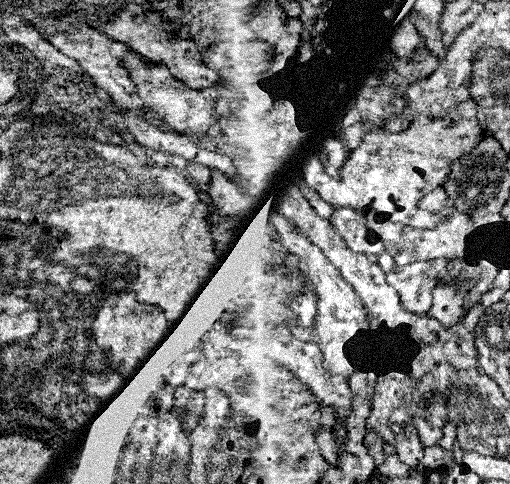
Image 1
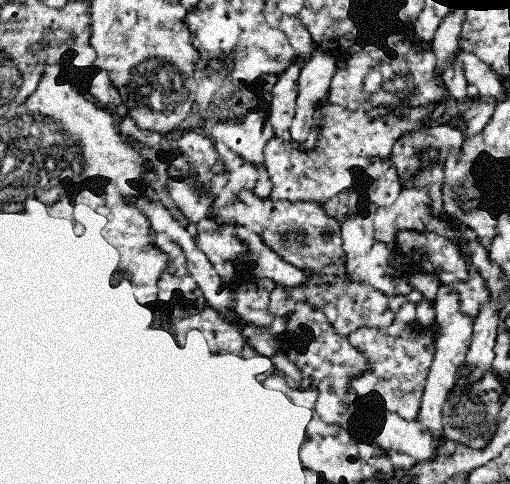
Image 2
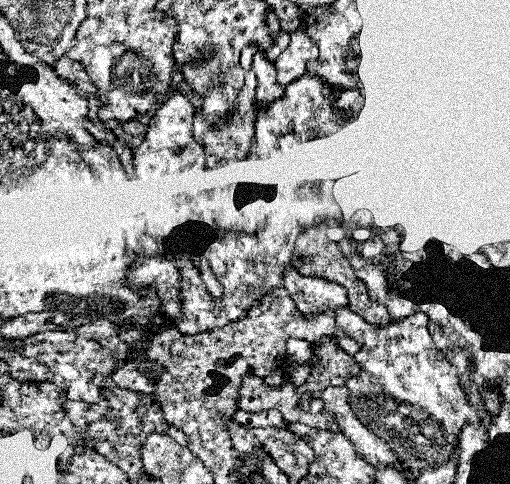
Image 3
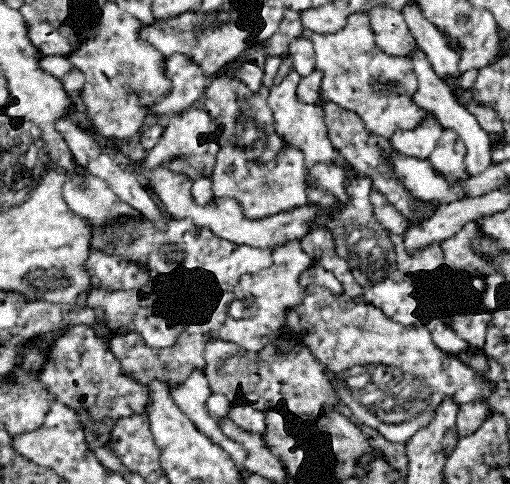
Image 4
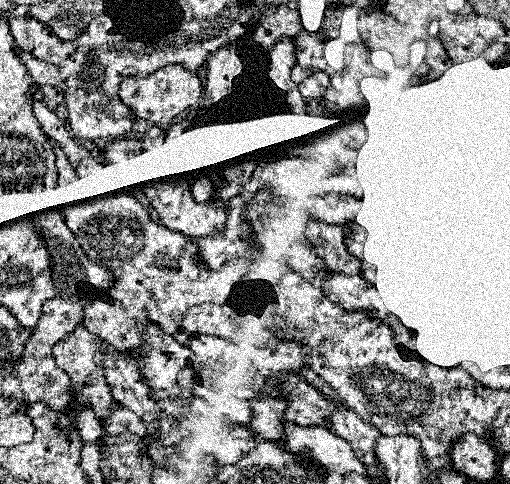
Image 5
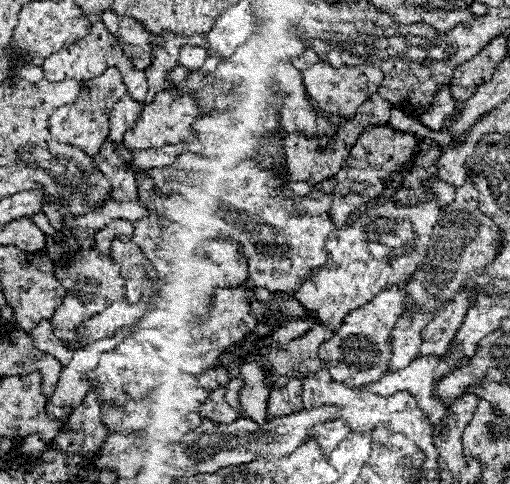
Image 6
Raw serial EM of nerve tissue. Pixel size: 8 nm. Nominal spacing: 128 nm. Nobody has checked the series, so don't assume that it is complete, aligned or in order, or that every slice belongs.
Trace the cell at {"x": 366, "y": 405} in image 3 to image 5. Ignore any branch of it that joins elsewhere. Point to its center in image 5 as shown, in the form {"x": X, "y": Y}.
{"x": 434, "y": 406}

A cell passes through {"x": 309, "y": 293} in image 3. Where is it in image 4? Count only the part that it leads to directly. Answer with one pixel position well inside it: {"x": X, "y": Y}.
{"x": 316, "y": 275}

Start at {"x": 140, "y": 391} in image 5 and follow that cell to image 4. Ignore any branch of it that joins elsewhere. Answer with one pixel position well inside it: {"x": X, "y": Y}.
{"x": 197, "y": 466}

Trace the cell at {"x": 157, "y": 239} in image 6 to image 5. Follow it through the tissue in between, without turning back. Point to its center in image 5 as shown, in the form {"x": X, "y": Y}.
{"x": 330, "y": 241}

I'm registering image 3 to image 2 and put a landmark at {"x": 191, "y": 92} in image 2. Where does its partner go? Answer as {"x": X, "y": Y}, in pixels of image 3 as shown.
{"x": 178, "y": 78}

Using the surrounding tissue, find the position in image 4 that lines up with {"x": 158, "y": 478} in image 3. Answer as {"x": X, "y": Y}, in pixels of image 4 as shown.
{"x": 145, "y": 463}

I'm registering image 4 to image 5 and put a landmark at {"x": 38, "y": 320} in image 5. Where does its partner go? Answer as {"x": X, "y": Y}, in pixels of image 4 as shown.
{"x": 44, "y": 319}

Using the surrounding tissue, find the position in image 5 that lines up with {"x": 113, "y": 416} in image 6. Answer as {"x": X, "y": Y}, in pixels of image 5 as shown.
{"x": 402, "y": 429}

